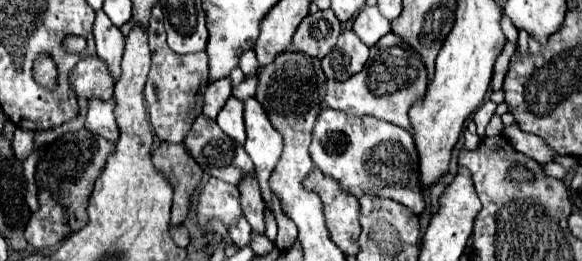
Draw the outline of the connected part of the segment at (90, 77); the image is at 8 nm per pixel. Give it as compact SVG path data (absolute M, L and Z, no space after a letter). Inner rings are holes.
M83 58L73 68L73 74L69 74L69 84L73 86L73 92L77 98L99 98L99 100L111 100L113 98L113 78L107 70L107 66L97 58Z

